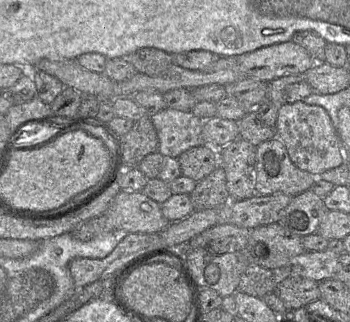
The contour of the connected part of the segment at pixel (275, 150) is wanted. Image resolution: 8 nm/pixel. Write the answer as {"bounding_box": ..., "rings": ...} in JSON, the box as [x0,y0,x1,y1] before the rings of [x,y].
{"bounding_box":[255,137,316,197],"rings":[[[277,137],[256,147],[255,194],[285,194],[295,197],[310,190],[315,181],[316,176],[294,165],[286,147]]]}

